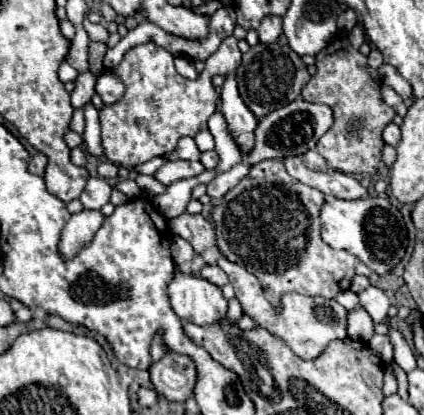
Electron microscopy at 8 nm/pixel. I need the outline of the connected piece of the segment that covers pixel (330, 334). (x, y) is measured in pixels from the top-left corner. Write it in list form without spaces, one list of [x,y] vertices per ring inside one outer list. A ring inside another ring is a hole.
[[[219,258],[217,264],[223,268],[223,272],[229,276],[229,282],[235,286],[235,298],[241,302],[241,308],[245,314],[257,320],[259,326],[263,326],[267,332],[273,336],[285,340],[285,344],[303,360],[317,358],[325,346],[335,340],[335,338],[345,338],[347,336],[347,310],[337,304],[337,300],[325,300],[323,296],[301,296],[295,292],[289,292],[281,296],[279,308],[269,304],[265,296],[265,288],[261,288],[261,280],[241,268],[239,264],[233,264],[225,258]]]

